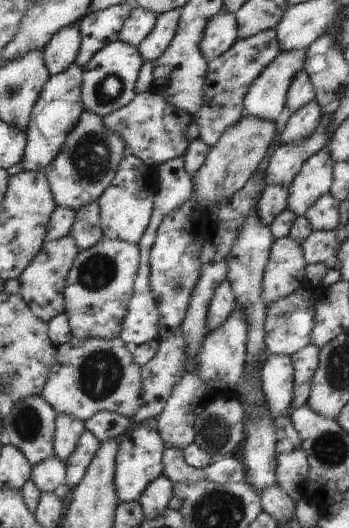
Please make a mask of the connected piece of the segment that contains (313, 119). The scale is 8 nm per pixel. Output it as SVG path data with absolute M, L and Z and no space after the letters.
M312 99L312 102L308 102L306 106L302 106L300 110L290 115L284 130L280 132L280 144L275 148L308 138L318 128L322 115L320 106L316 104L315 99Z

